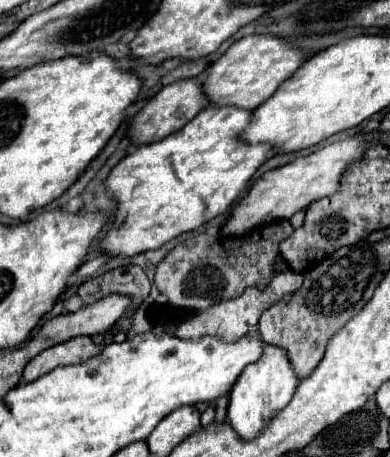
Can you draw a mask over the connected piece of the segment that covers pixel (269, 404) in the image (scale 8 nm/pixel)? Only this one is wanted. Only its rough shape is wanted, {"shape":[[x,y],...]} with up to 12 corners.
{"shape":[[280,347],[242,371],[226,421],[250,441],[290,403],[298,377]]}

